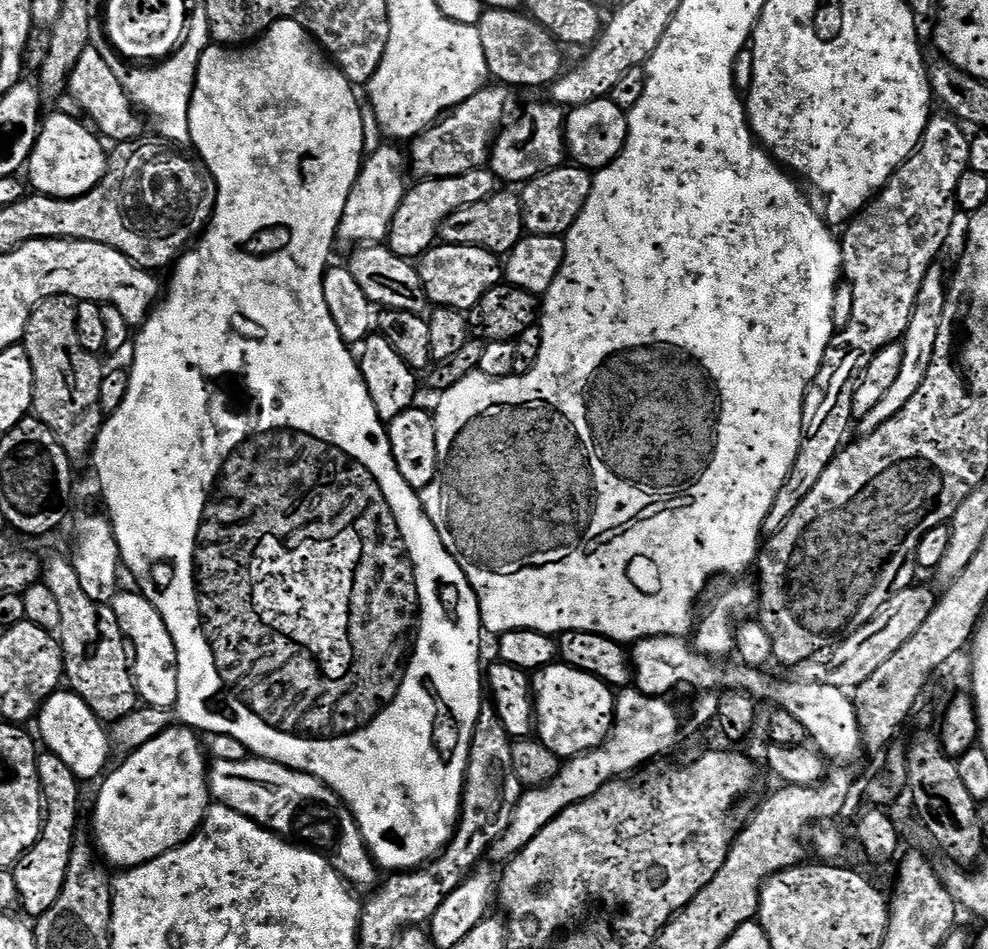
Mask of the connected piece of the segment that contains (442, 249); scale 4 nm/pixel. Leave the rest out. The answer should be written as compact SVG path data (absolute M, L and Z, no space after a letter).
M437 243L419 257L418 267L429 305L453 308L465 314L472 311L482 294L486 294L486 290L490 290L502 280L501 257L478 246Z

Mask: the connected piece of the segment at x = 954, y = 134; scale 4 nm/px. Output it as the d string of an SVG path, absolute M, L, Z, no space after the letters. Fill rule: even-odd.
M936 114L929 119L916 151L910 158L906 158L906 162L902 162L902 166L898 166L898 170L888 179L881 192L877 192L869 200L868 205L859 214L853 216L847 227L843 229L845 232L844 236L842 232L840 245L840 252L844 255L842 276L846 284L848 280L849 286L852 287L852 317L841 332L839 329L833 335L830 348L833 353L835 351L844 353L832 368L832 377L824 388L824 397L821 398L816 413L813 416L811 413L807 417L804 425L804 440L800 444L798 458L794 458L794 466L786 482L782 482L782 490L778 490L774 498L774 506L770 506L770 514L766 514L765 533L777 532L786 522L786 518L790 518L794 510L798 510L798 502L802 502L802 498L806 498L806 494L810 494L810 490L818 486L818 478L826 474L826 466L830 466L832 459L849 439L848 427L851 424L853 427L854 424L852 415L856 389L853 383L854 377L868 365L874 354L878 354L888 344L897 343L903 337L906 326L910 326L910 314L914 310L914 302L918 298L922 278L926 278L926 274L937 263L936 255L943 250L944 243L947 242L948 235L956 224L958 207L955 191L958 188L958 180L969 169L971 139L969 134L963 132L964 128L960 120L948 114L943 115Z

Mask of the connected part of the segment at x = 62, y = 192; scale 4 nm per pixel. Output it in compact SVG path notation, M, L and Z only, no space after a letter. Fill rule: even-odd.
M56 110L53 111L54 114L53 116L48 116L45 115L43 117L42 123L40 125L39 132L37 134L37 140L36 144L33 147L32 152L29 154L29 158L27 160L27 165L26 165L26 173L28 172L27 179L30 181L32 179L32 184L37 193L40 193L44 196L53 196L55 199L76 199L80 195L86 195L86 193L90 190L94 190L94 186L98 186L98 182L102 182L102 178L107 174L108 172L108 161L110 159L109 153L106 151L104 152L104 147L106 147L105 141L101 139L99 135L83 119L80 121L80 118L77 118L75 115L68 115L62 111Z

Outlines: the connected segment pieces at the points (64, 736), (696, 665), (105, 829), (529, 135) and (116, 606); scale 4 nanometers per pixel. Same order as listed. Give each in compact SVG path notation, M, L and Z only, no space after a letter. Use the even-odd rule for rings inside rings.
M57 690L37 713L36 726L41 736L39 739L42 744L44 742L43 747L57 754L71 768L77 780L87 782L96 775L99 777L107 769L106 764L110 758L110 738L105 729L107 727L76 692Z
M651 636L637 640L630 648L630 667L634 677L634 686L648 696L661 698L669 695L671 688L679 684L693 684L700 690L716 690L724 680L724 672L717 661L710 656L703 656L682 636Z
M171 726L141 748L129 751L127 755L128 760L122 761L116 769L112 768L103 777L104 785L96 796L96 813L92 816L92 824L96 827L95 847L99 855L109 865L112 863L116 870L137 868L186 843L199 832L200 824L210 807L210 764L201 737L193 729Z
M545 102L532 104L517 120L509 119L500 129L496 141L492 143L490 167L497 181L508 186L523 185L538 174L559 168L566 160L564 143L564 121L566 112L559 104Z
M121 591L112 600L112 609L124 631L134 653L134 679L136 695L145 705L154 708L175 709L178 698L178 654L174 646L174 638L170 638L170 630L166 630L166 622L162 622L162 614L139 591Z

